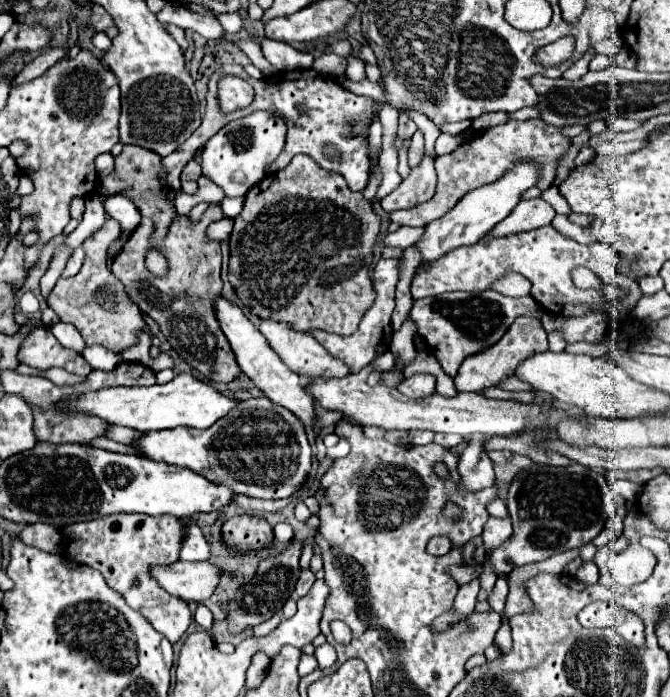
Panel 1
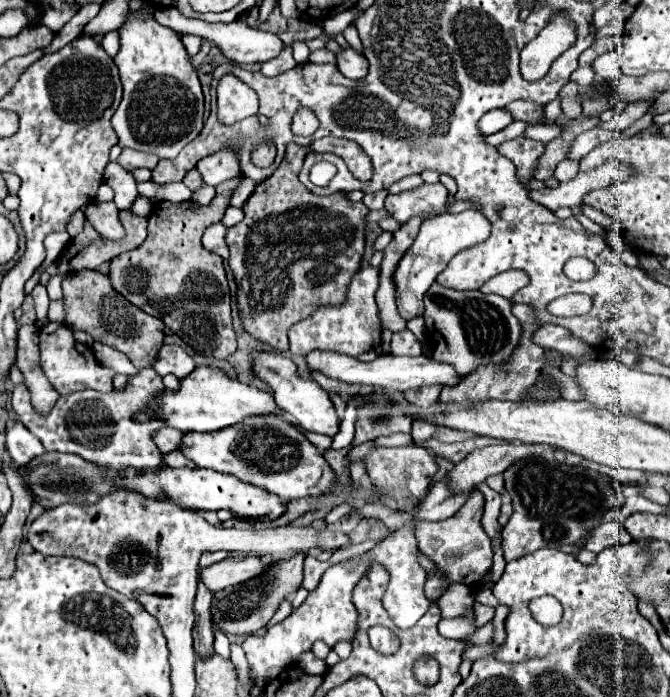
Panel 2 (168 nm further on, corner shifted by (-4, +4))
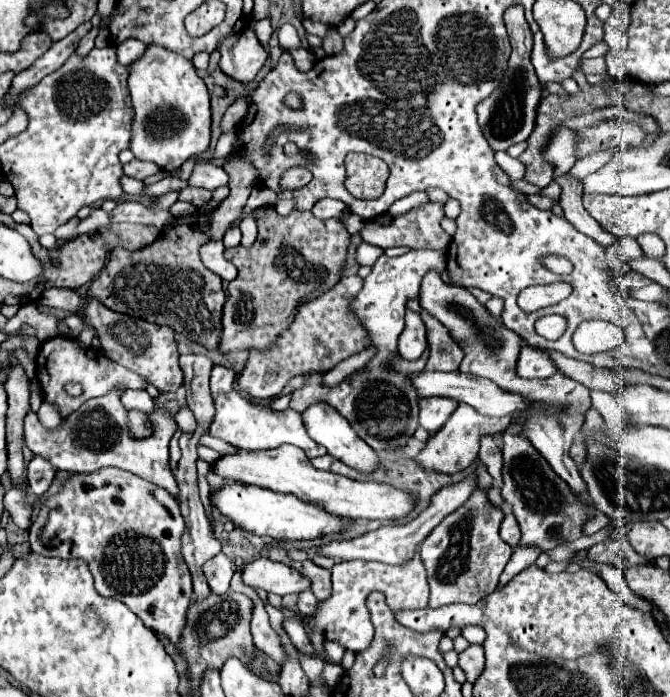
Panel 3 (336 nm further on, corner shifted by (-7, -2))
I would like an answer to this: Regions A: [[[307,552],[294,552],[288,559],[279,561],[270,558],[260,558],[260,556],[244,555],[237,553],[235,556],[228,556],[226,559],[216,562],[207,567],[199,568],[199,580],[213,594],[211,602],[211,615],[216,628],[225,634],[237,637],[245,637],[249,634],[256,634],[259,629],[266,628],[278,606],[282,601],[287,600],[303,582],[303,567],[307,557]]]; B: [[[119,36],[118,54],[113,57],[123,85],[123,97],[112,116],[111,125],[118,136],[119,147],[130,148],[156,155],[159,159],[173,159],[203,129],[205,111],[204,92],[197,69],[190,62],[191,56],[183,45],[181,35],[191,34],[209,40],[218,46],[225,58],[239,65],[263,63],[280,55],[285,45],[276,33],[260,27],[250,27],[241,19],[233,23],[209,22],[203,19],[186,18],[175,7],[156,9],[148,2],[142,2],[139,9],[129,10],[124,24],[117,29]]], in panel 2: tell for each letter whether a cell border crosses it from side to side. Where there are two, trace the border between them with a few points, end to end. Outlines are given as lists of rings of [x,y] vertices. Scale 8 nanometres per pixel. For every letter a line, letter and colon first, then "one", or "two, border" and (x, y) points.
A: two, border (272, 561), (254, 577), (238, 584), (221, 588), (213, 594)
B: two, border (156, 9), (154, 11), (154, 18), (161, 24), (169, 26), (180, 35)

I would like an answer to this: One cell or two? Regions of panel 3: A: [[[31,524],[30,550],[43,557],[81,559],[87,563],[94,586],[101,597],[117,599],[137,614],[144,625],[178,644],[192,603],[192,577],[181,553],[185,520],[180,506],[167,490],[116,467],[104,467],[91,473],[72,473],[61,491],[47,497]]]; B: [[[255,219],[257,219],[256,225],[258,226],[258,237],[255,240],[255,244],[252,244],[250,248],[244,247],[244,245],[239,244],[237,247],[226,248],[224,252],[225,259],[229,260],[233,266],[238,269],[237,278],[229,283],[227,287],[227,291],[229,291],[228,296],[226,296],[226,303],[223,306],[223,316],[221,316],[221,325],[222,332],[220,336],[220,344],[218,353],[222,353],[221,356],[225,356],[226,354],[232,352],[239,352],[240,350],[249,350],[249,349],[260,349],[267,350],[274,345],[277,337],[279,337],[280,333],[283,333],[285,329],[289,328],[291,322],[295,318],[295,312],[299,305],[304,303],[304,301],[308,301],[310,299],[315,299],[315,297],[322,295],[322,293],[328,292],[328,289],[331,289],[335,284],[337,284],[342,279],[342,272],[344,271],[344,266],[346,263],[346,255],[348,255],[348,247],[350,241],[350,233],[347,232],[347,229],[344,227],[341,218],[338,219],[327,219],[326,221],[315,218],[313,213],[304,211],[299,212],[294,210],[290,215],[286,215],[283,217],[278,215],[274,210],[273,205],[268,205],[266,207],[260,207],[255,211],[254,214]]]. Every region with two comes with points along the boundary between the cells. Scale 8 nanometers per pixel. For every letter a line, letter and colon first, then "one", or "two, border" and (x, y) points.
A: one
B: one

